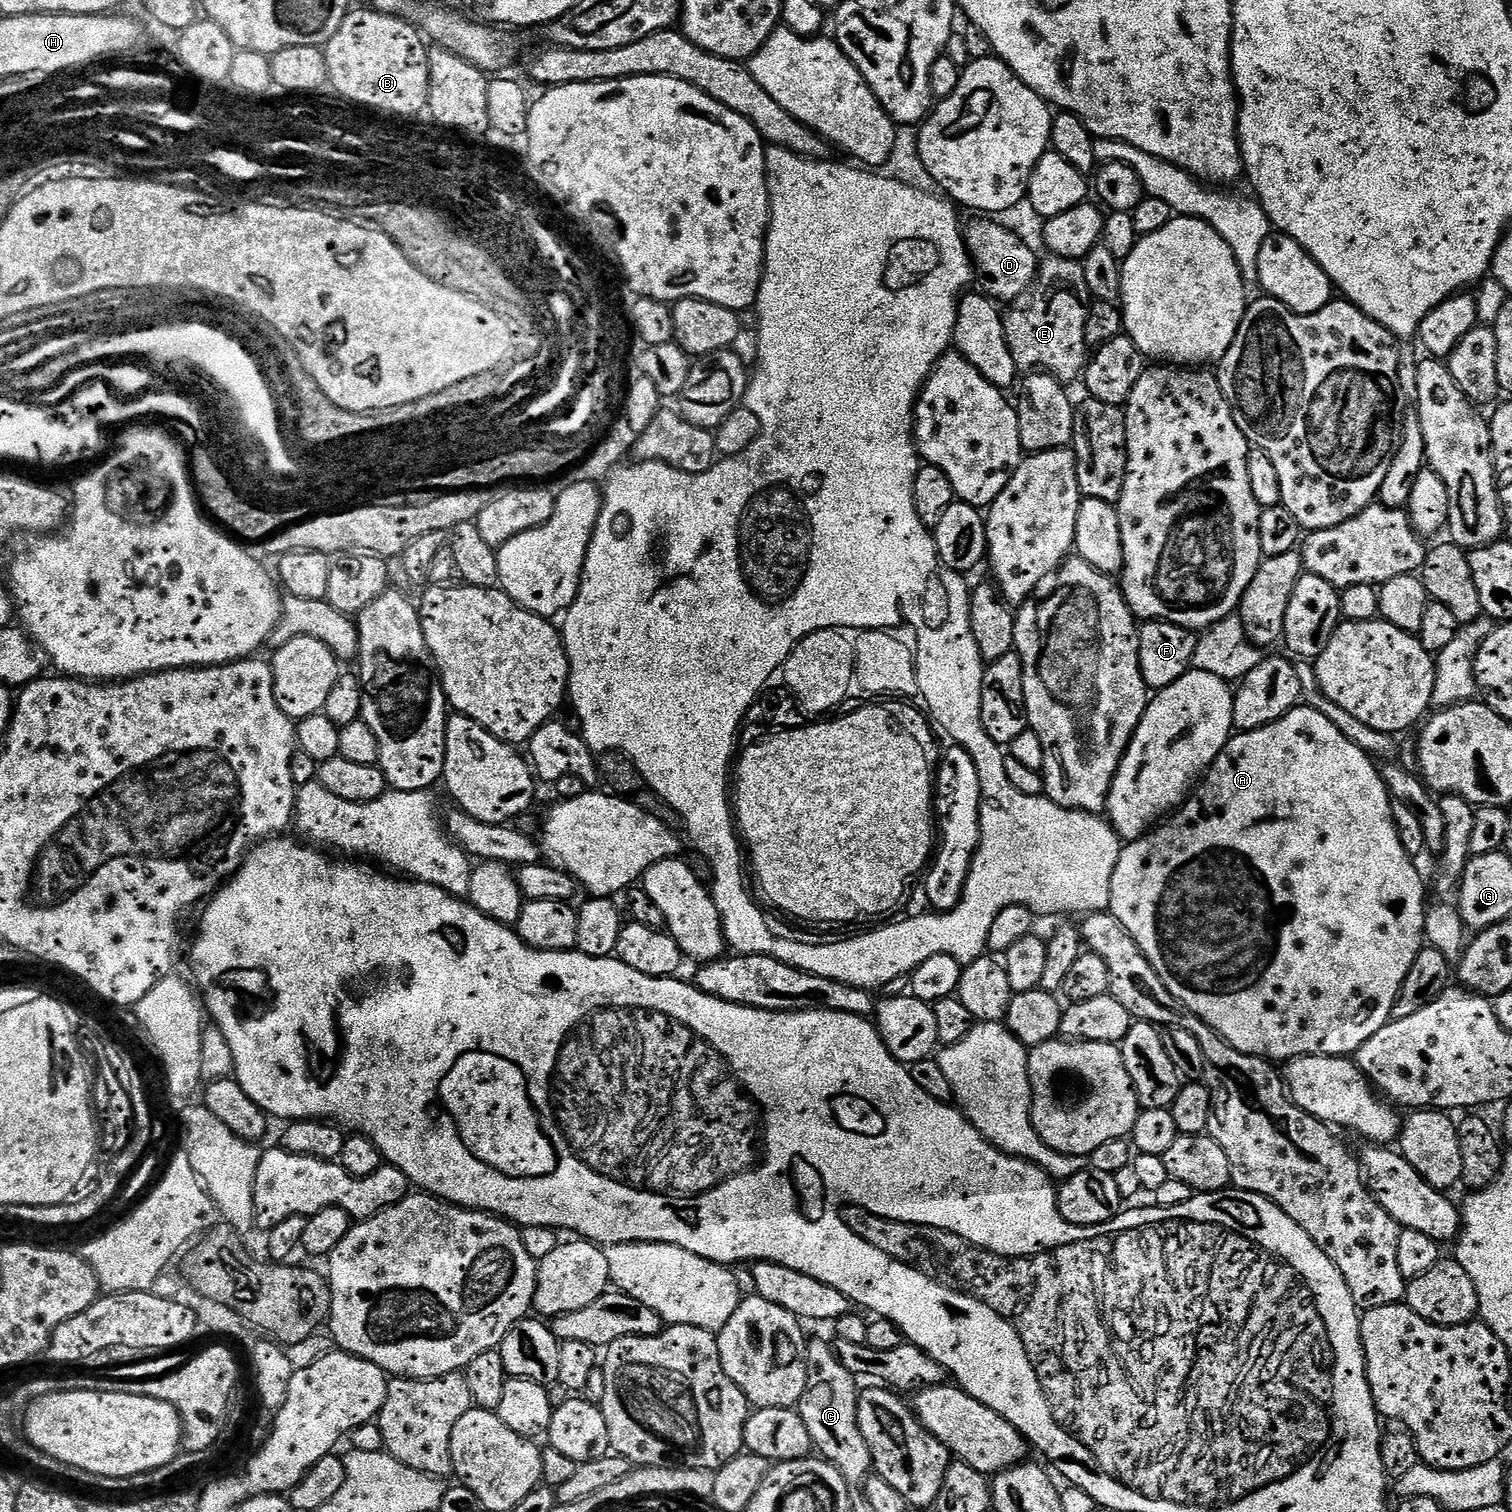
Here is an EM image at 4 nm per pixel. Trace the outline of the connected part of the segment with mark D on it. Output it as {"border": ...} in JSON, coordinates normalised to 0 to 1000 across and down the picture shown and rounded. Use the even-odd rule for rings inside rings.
{"border":[[[646,144],[639,151],[640,168],[643,170],[645,179],[651,182],[650,192],[654,196],[661,198],[672,198],[680,190],[687,185],[687,171],[685,167],[672,153],[658,148],[656,144]]]}

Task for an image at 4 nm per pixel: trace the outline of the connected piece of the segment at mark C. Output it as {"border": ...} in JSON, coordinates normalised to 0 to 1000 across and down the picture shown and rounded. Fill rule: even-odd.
{"border":[[[535,891],[534,919],[528,929],[529,937],[536,946],[538,957],[547,967],[552,969],[558,975],[562,983],[571,983],[577,974],[577,962],[569,944],[567,942],[567,927],[569,918],[567,911],[562,909],[550,892]]]}

